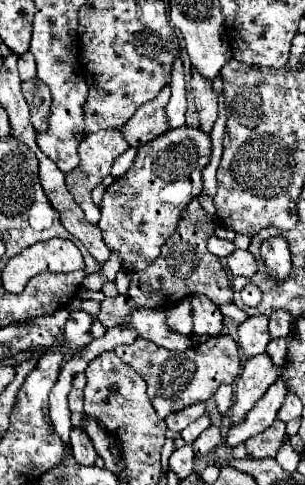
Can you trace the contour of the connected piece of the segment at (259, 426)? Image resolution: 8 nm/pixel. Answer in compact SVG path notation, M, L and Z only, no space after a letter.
M278 377L278 381L266 391L266 395L256 403L256 407L248 413L248 419L244 419L244 423L232 427L228 431L228 439L226 443L236 447L238 443L244 443L248 437L264 431L266 427L272 425L272 421L276 419L278 409L282 407L284 399L288 395L288 387L286 387L286 379Z

